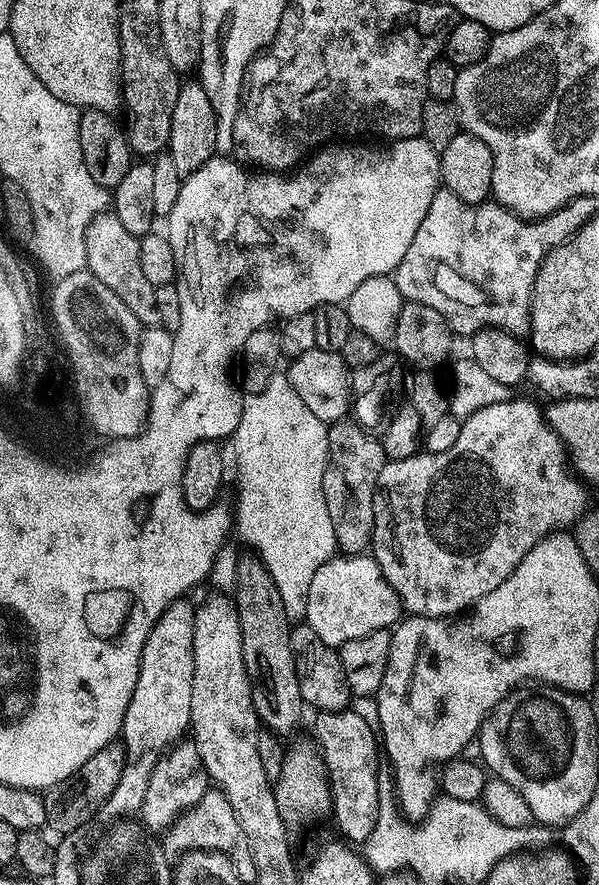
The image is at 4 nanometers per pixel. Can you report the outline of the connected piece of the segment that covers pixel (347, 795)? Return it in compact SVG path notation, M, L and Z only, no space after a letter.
M351 710L316 712L314 718L311 735L324 759L328 784L332 788L331 819L336 820L336 828L345 836L341 836L345 841L363 845L378 822L378 776L382 752L378 747L377 729Z

